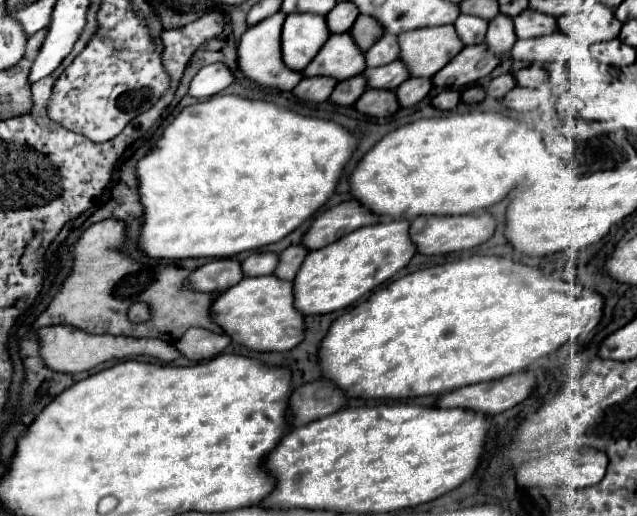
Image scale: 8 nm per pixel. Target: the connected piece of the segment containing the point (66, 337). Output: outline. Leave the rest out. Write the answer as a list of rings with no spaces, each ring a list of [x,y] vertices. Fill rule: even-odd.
[[[53,325],[53,327],[41,327],[37,331],[39,341],[39,357],[43,359],[45,367],[53,367],[57,373],[81,373],[89,371],[99,363],[113,361],[113,359],[129,359],[129,357],[155,357],[159,361],[175,361],[179,357],[179,351],[161,341],[161,339],[133,339],[133,337],[113,337],[113,335],[89,335],[85,331],[67,327],[67,325]]]

